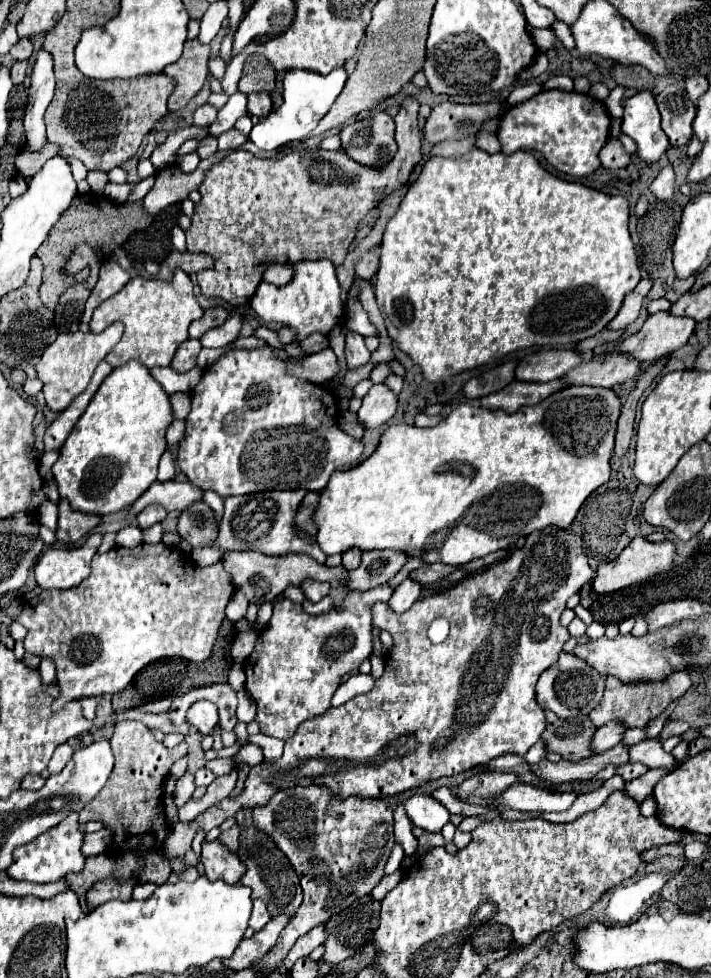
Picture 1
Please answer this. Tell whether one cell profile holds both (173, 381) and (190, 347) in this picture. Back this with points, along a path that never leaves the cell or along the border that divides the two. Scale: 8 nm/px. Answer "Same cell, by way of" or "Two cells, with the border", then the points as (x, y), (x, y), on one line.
Two cells, with the border (170, 366), (176, 372), (184, 373), (188, 372), (188, 370), (192, 370), (192, 368), (195, 368), (197, 365)

